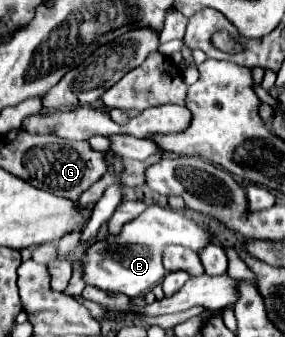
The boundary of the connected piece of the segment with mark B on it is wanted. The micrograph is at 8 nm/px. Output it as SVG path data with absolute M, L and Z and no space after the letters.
M151 204L139 218L127 222L119 236L109 234L107 240L95 242L89 248L87 256L83 258L85 282L107 292L123 292L129 298L135 298L145 290L151 290L157 282L165 278L165 268L163 268L165 246L182 245L193 252L199 252L211 242L213 242L213 232L209 230L209 226L199 226L195 220L187 218L179 210Z

